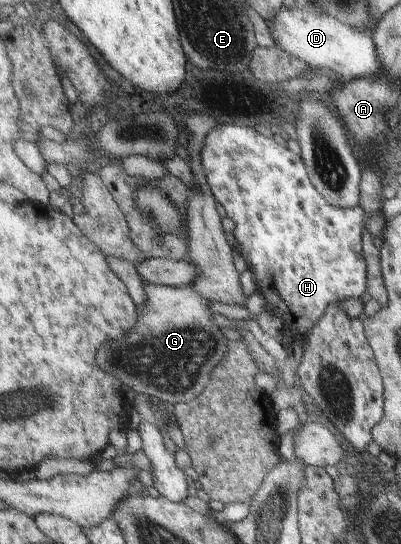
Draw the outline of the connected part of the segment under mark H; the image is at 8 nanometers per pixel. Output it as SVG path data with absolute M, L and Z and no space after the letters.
M217 125L207 133L202 151L200 152L200 161L202 162L203 172L214 196L214 200L219 202L225 211L229 220L233 221L235 227L232 234L238 247L238 252L242 256L246 269L253 274L254 288L256 292L261 294L266 302L268 312L277 316L282 322L282 343L288 351L289 345L292 344L291 339L295 339L298 335L309 333L311 328L322 318L323 311L329 303L336 301L345 303L349 299L366 298L366 266L361 250L361 231L364 227L365 216L362 210L355 204L351 208L340 209L331 206L318 192L311 186L305 167L303 166L300 156L288 150L286 146L282 146L279 142L275 142L272 137L259 134L251 127L243 127L237 125Z

